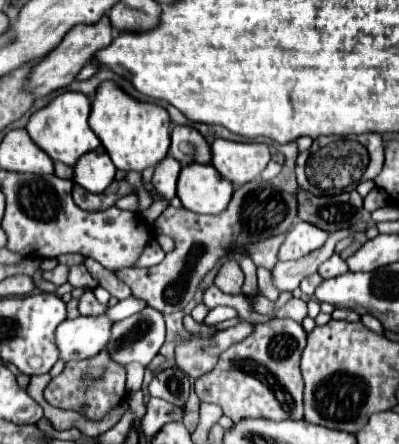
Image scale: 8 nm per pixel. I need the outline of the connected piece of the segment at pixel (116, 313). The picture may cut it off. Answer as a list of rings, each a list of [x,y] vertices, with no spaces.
[[[129,297],[129,299],[119,301],[115,307],[109,307],[109,309],[107,309],[107,317],[109,317],[111,321],[121,321],[121,319],[127,319],[127,317],[143,311],[145,307],[147,307],[145,301],[141,301],[141,299],[137,299],[137,297]]]

